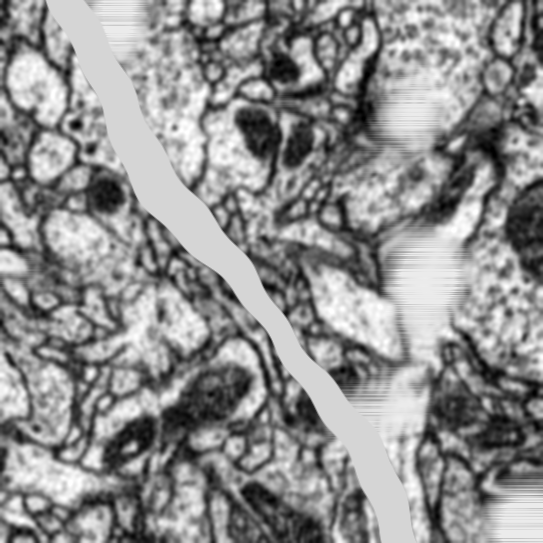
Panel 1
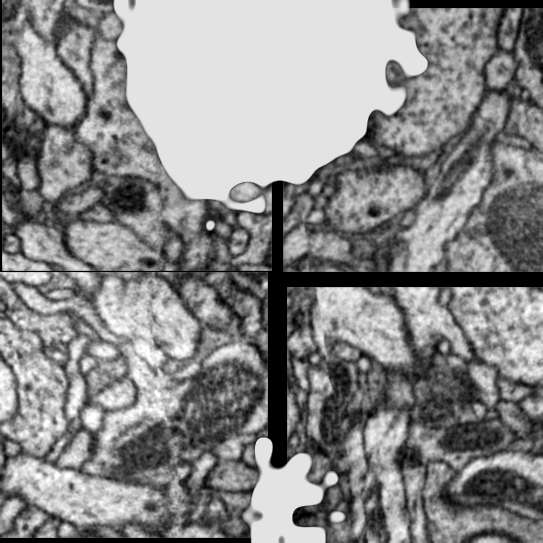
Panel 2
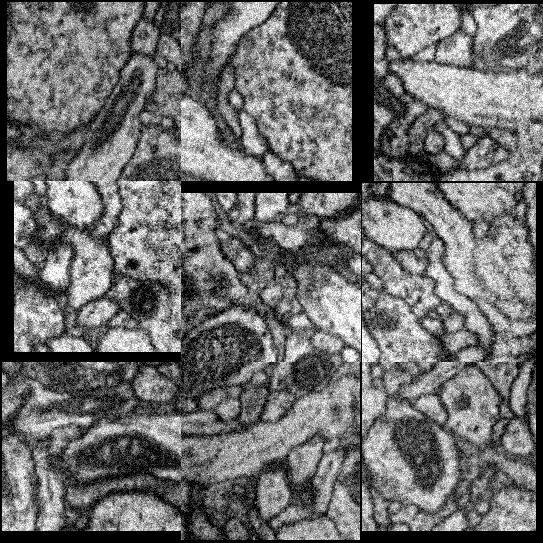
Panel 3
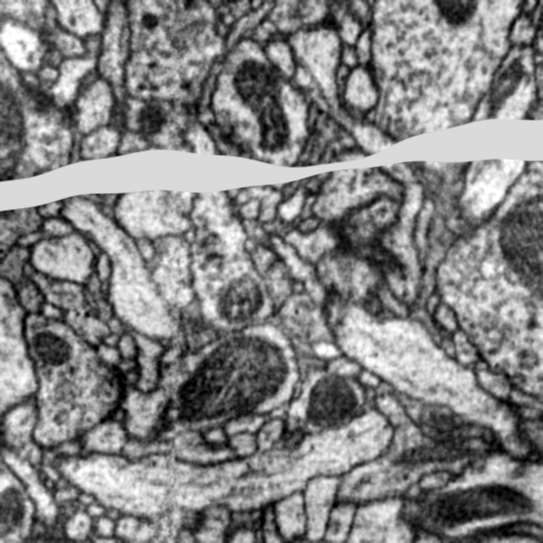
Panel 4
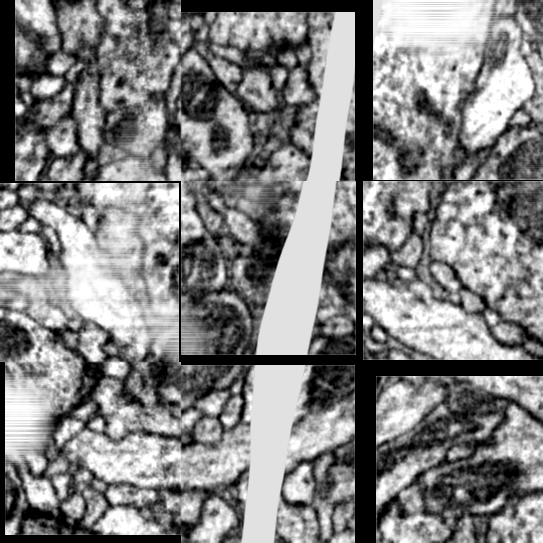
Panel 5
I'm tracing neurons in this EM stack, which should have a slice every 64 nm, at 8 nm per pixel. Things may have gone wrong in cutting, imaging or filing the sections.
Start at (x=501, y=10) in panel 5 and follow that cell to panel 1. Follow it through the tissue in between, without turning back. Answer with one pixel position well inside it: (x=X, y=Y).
(x=500, y=74)

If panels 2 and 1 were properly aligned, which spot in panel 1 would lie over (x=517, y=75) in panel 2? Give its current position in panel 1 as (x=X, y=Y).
(x=517, y=79)

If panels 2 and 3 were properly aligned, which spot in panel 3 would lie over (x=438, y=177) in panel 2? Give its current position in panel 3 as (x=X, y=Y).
(x=77, y=150)

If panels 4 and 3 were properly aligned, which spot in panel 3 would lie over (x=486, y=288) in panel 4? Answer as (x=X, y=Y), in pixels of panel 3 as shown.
(x=273, y=74)

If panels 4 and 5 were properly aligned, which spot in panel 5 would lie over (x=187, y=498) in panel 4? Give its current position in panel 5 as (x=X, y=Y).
(x=176, y=470)

